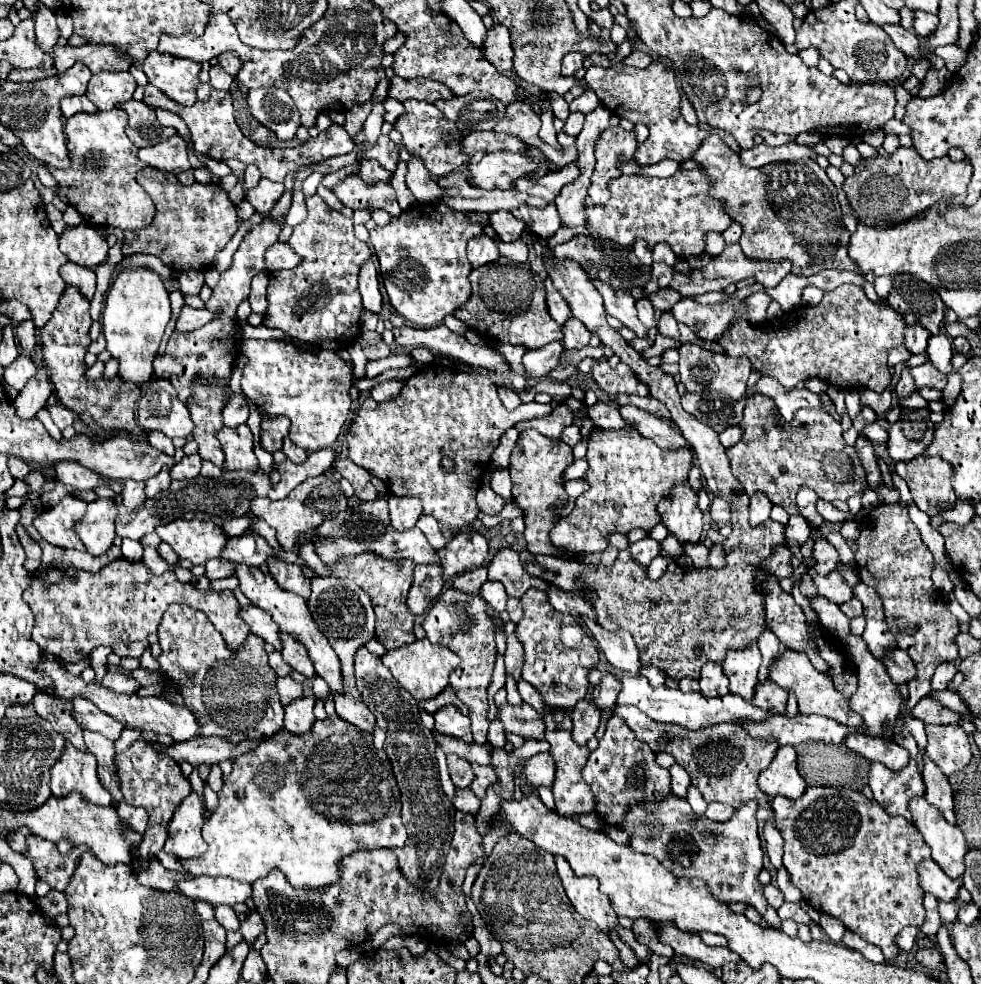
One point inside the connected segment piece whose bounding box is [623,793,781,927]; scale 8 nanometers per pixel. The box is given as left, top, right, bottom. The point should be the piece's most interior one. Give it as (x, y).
(667, 828)

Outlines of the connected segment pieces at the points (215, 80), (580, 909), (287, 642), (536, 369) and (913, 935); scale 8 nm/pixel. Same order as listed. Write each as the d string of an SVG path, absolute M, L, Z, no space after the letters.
M215 65L215 67L209 69L209 73L211 73L211 85L213 85L213 87L219 87L219 89L223 89L223 91L229 91L229 85L231 85L233 77L231 77L223 67Z
M555 859L557 873L563 881L563 889L575 907L575 911L587 919L597 923L603 933L615 933L619 925L619 917L609 905L607 895L599 891L599 881L595 877L577 877L565 859Z
M281 635L283 639L283 659L287 661L287 665L295 671L299 671L301 675L305 675L307 679L315 677L315 669L311 667L311 661L307 659L307 651L303 651L301 643L295 643L295 639L287 639L285 635Z
M547 343L539 349L533 349L533 351L527 351L523 355L523 367L525 367L525 379L527 381L537 381L545 375L549 375L555 367L557 367L557 359L563 351L563 345L561 343Z
M905 927L899 935L897 935L897 949L899 951L911 951L911 947L915 945L919 929L917 927Z

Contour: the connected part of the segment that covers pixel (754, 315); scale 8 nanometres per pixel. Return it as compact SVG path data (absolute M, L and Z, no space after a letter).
M753 293L751 297L747 297L747 309L749 309L749 321L753 325L759 325L765 321L765 311L771 305L771 297L765 293Z

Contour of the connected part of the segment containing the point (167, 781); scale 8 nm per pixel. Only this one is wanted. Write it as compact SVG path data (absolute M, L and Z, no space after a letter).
M143 737L133 741L129 749L117 755L117 775L121 779L121 791L125 801L135 807L143 807L149 811L149 823L169 823L175 809L191 793L189 781L183 777L175 759L171 759L163 751L155 751L149 741Z

